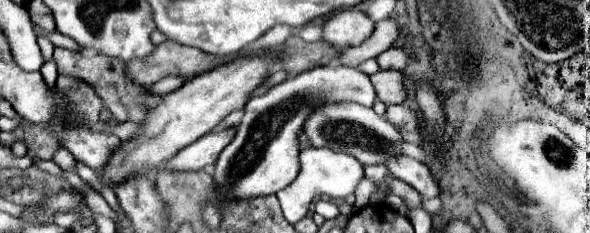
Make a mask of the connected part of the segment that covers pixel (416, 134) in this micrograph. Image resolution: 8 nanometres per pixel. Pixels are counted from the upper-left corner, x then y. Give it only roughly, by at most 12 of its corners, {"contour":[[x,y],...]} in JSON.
{"contour":[[404,104],[388,106],[386,118],[400,128],[404,142],[418,146],[426,136],[418,116]]}

